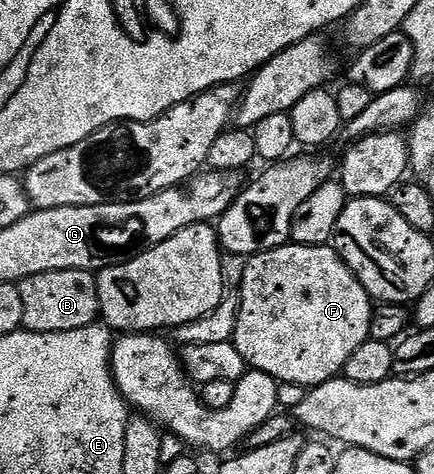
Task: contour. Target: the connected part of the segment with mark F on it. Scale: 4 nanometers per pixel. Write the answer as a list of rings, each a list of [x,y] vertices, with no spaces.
[[[286,244],[276,246],[274,250],[265,250],[261,254],[252,255],[246,264],[246,271],[243,272],[239,289],[239,303],[237,323],[231,339],[233,347],[239,352],[239,356],[243,356],[246,367],[267,372],[267,376],[271,376],[278,384],[286,382],[287,384],[312,388],[324,382],[329,382],[344,371],[347,360],[351,360],[351,352],[355,352],[355,348],[359,348],[359,344],[370,341],[369,328],[375,307],[374,299],[369,297],[368,292],[363,288],[363,284],[359,284],[359,280],[350,272],[347,264],[338,256],[332,245],[299,246]]]

